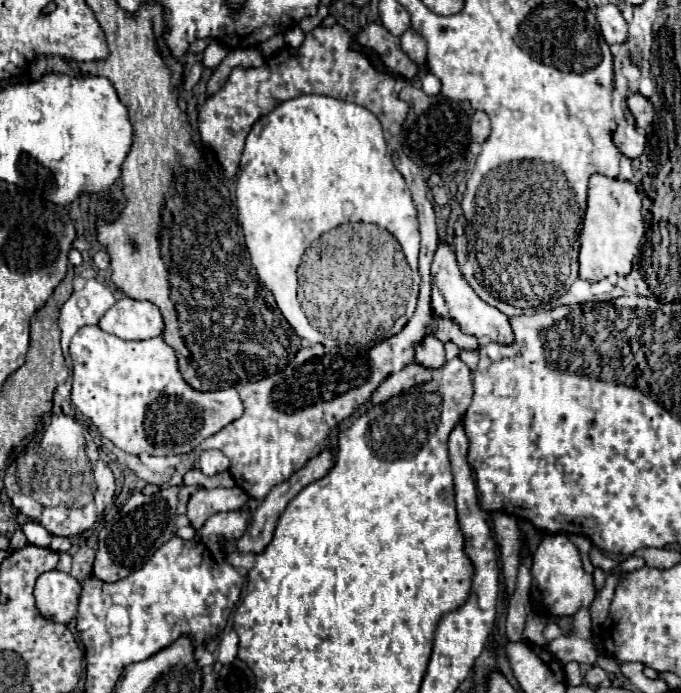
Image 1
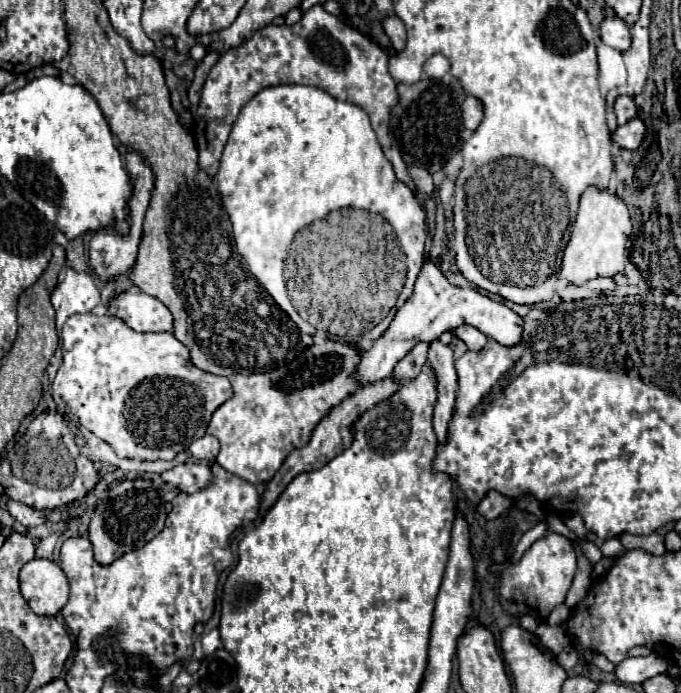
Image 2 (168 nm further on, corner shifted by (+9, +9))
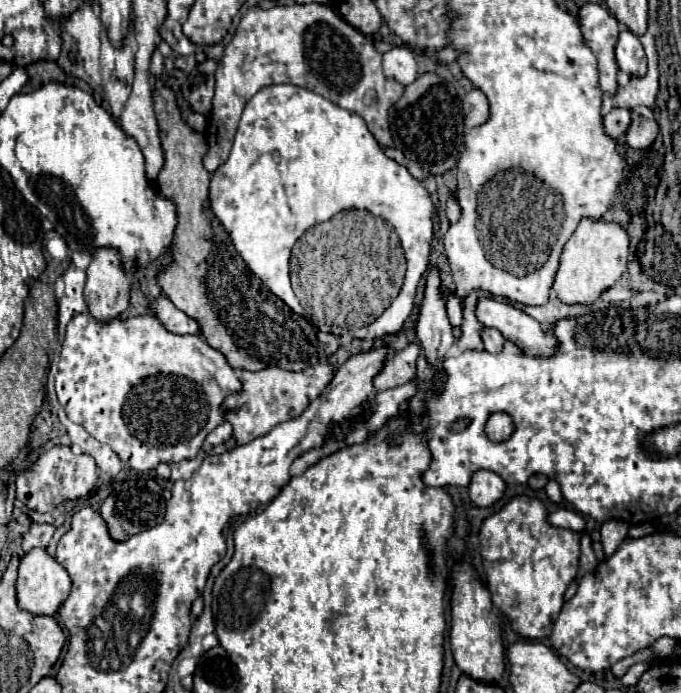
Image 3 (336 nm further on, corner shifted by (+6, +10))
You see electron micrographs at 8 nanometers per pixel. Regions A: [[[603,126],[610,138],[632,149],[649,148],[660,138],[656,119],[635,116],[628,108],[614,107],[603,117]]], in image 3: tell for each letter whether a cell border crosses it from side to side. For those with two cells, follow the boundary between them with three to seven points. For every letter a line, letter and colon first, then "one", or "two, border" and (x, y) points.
A: two, border (633, 115), (622, 136), (623, 139)

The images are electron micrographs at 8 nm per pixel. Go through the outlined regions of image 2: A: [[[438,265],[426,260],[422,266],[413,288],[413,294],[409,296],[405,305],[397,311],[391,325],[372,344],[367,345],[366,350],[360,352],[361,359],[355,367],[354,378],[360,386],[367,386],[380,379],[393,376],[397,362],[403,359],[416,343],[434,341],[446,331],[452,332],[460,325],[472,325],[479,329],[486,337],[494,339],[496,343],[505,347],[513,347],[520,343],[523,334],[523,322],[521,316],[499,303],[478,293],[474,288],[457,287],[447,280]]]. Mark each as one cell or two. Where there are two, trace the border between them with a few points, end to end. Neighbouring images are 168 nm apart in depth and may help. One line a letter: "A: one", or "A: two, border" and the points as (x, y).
A: one

